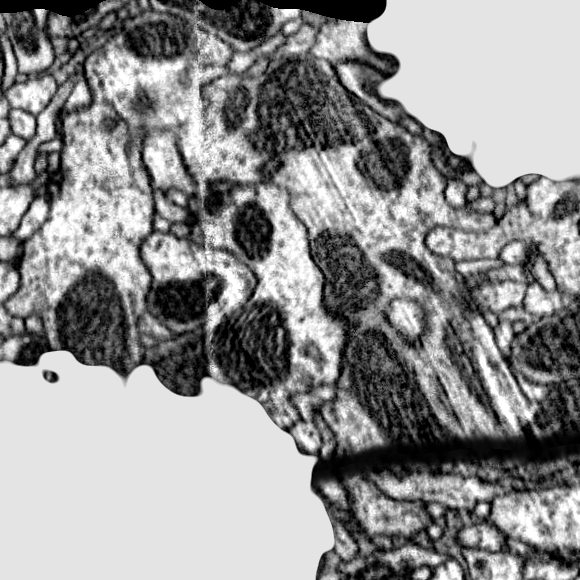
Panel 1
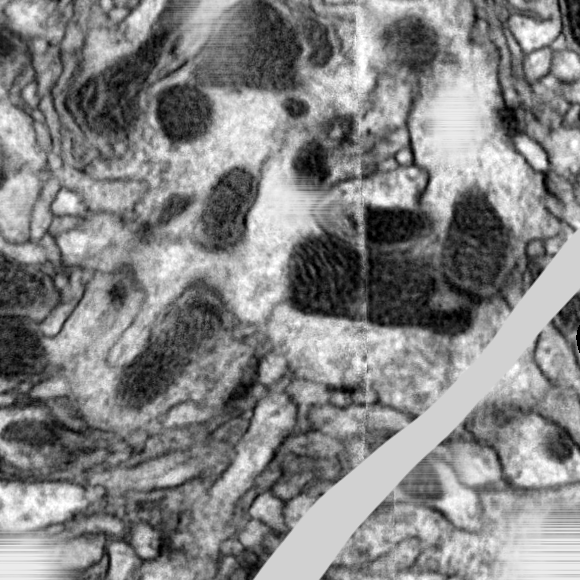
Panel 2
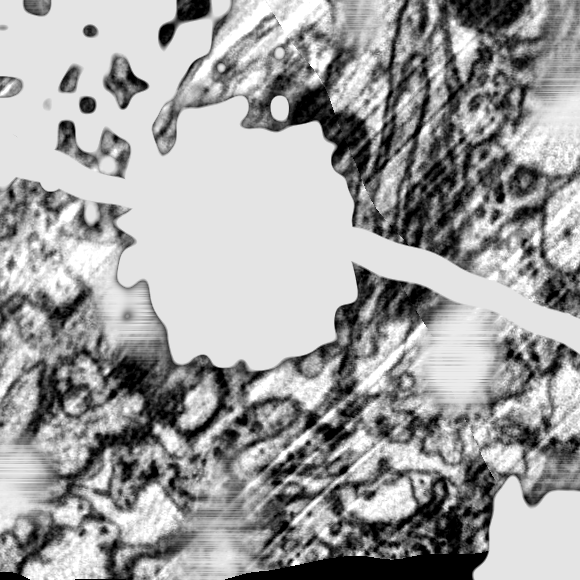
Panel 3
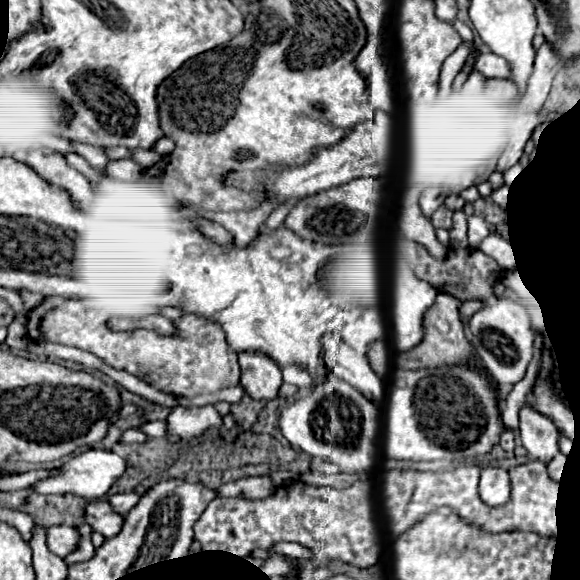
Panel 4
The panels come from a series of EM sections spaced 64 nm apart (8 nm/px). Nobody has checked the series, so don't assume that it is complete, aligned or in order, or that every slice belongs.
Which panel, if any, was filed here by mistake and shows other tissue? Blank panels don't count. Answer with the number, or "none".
3

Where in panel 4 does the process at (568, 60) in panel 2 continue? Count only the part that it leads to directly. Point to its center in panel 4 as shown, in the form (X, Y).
(492, 66)

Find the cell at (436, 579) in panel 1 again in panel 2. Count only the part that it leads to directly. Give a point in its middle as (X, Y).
(124, 561)

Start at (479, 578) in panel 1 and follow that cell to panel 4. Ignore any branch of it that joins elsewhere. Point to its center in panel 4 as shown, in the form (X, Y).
(62, 540)

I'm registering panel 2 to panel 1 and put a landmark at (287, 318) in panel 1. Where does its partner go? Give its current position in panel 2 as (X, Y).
(284, 251)

